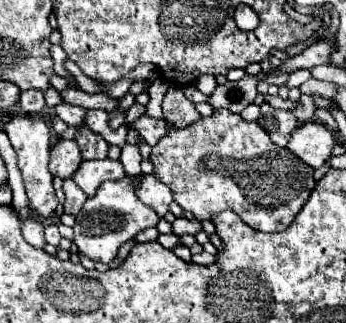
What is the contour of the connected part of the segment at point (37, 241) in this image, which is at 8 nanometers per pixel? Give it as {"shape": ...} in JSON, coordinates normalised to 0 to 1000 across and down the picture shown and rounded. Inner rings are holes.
{"shape":[[[92,659],[69,684],[69,740],[92,765],[110,765],[110,771],[121,771],[133,759],[133,746],[127,746],[127,703],[121,703],[121,690]]]}

